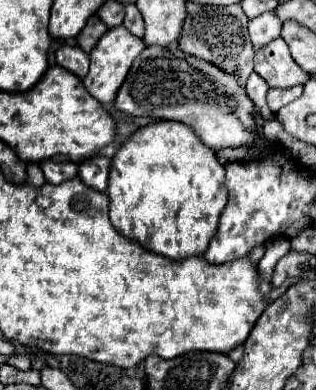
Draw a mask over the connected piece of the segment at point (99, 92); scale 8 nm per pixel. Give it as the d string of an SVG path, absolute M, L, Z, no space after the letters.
M123 26L117 28L109 28L107 34L97 42L97 46L91 50L91 70L87 74L87 78L83 80L83 86L89 90L89 94L93 98L97 98L101 104L113 102L113 98L117 96L117 90L121 88L133 60L139 56L139 52L145 48L143 40L129 34L129 30L125 30Z

